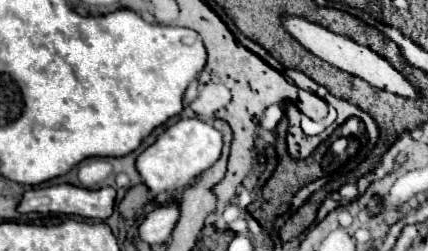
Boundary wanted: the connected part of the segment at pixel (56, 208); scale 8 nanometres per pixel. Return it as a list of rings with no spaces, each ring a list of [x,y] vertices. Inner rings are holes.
[[[57,184],[57,186],[47,186],[45,188],[30,188],[25,191],[17,210],[23,214],[67,214],[70,216],[81,216],[84,219],[107,220],[113,214],[115,208],[115,188],[103,186],[99,190],[87,190],[81,186],[71,186],[71,184]]]

